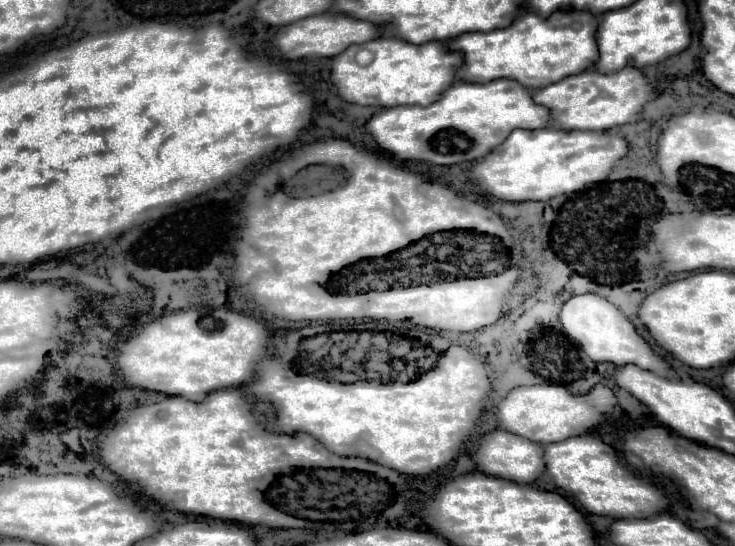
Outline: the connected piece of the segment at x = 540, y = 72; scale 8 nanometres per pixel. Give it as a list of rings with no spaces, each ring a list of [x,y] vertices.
[[[524,12],[510,26],[490,32],[466,32],[452,38],[446,46],[452,52],[464,54],[464,62],[456,68],[456,78],[464,82],[490,82],[508,78],[520,82],[524,88],[538,90],[562,76],[584,72],[598,58],[596,32],[590,12],[554,12],[550,18],[540,18],[534,12]]]

